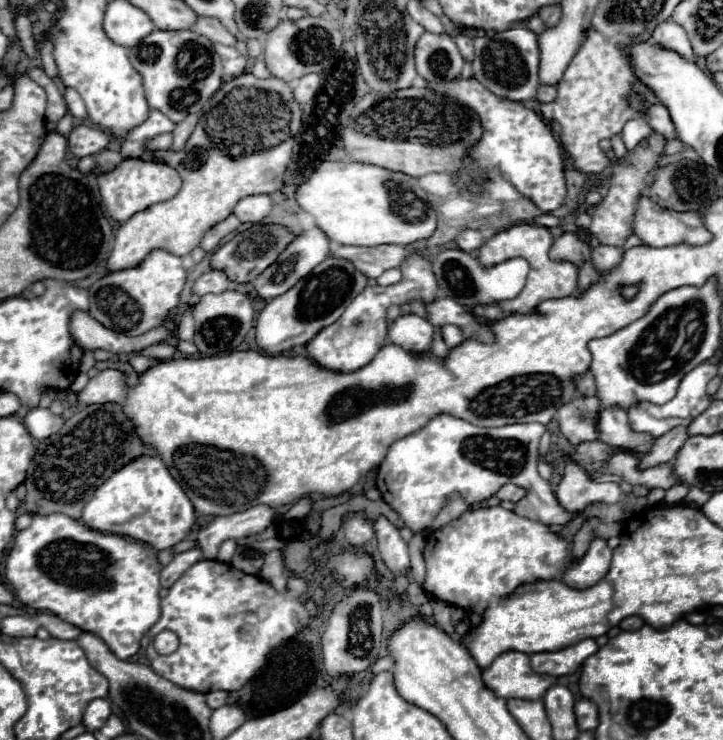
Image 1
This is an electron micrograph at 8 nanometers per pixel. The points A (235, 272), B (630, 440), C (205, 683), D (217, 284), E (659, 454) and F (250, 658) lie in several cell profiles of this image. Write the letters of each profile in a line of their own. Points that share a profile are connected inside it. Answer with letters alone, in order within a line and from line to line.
A
B
C F
D
E

